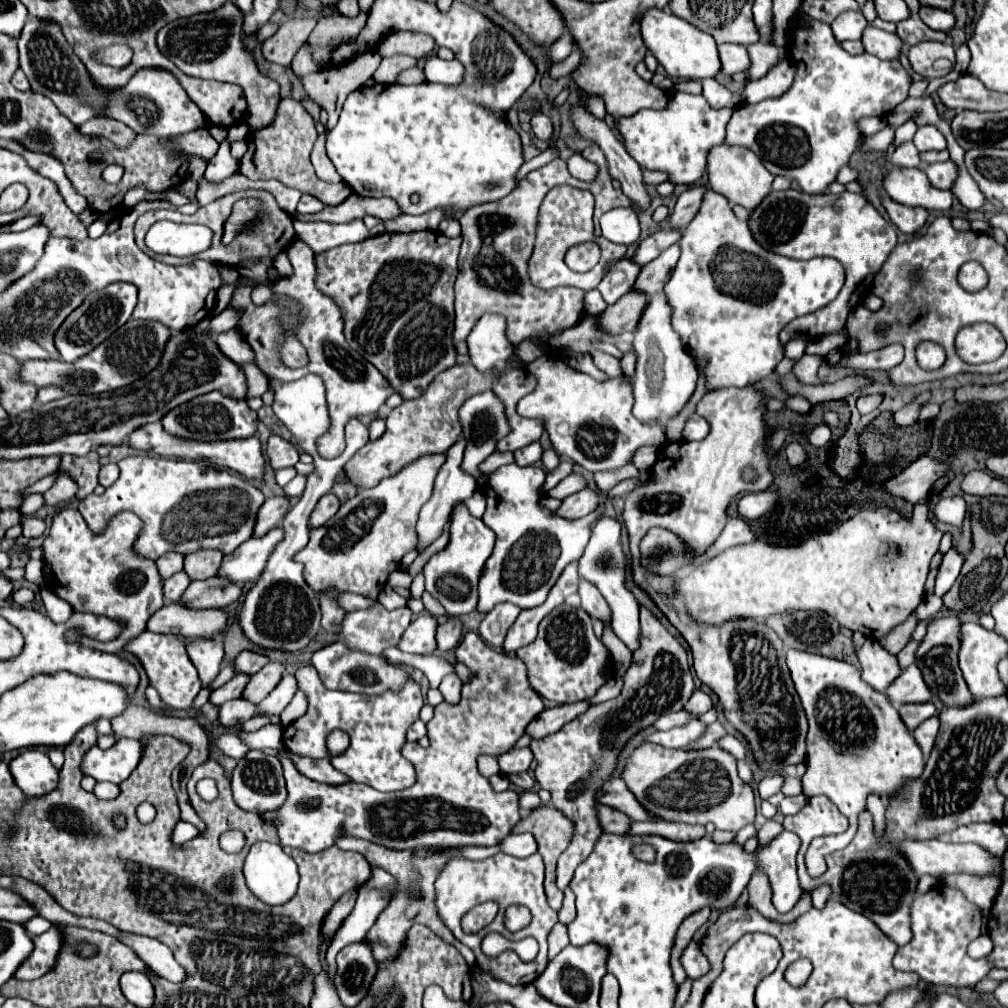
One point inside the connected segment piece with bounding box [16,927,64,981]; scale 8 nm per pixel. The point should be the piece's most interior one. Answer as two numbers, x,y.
47,946

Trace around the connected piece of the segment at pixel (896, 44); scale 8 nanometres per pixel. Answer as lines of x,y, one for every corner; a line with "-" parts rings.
872,25
864,31
862,43
864,43
866,53
872,53
872,55
886,59
886,61
900,59
900,55
906,51
904,41
900,41
900,37
896,33
888,33
888,31
876,29

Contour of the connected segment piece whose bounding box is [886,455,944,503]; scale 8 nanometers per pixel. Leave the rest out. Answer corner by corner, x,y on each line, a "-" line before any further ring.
924,455
924,457
918,457
900,475
890,479
886,483
886,491
910,503
918,503
920,499
928,497
936,477
944,477
944,465
936,465
932,457

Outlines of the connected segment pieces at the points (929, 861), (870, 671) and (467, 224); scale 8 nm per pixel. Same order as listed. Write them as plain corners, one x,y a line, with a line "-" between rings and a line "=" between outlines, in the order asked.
902,841
898,849
906,855
910,861
916,877
920,875
934,875
934,877
944,877
944,875
954,875
954,873
978,873
978,875
988,875
992,873
994,877
1002,877
1002,857
992,857
986,849
980,849
980,845
956,845
948,841
=
866,639
858,651
862,679
876,691
886,693
886,689
900,677
902,669
896,665
896,657
890,655
878,641
=
596,145
582,151
588,161
594,161
600,167
596,181
584,183
574,179
568,169
566,161
554,159
548,165
530,171
520,185
504,199
496,203
476,205
460,215
462,225
462,251
458,259
458,279
454,283
456,293
456,329
454,339
462,341
476,325
484,313
500,313
506,317
506,337
512,345
522,343
524,339
534,341
544,353
558,353
556,347
550,345
554,335
560,335
566,329
572,329
582,319
584,297
586,291
576,287
560,287
560,289
538,289
532,285
528,277
528,257
532,255
532,245
536,237
536,213
540,213
540,205
546,193
556,185
572,185
578,189
588,189
594,199
594,225
598,227
598,219
604,211
610,211
618,205
630,205
628,197
612,187
612,177
608,177
608,169
604,165
604,153
596,149

